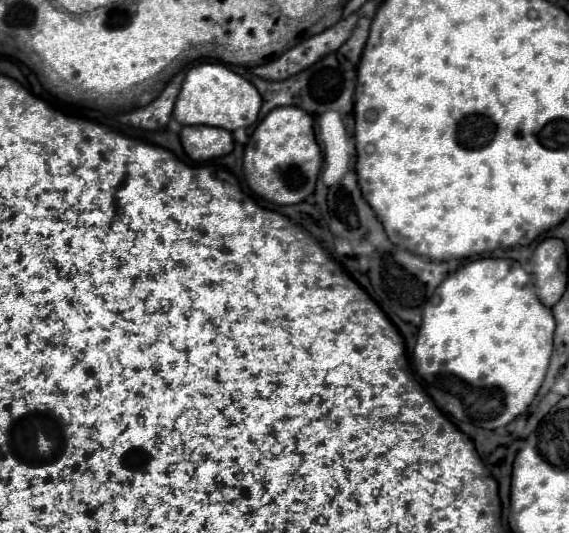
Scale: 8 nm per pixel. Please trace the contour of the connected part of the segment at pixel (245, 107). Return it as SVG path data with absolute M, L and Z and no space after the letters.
M198 64L188 70L182 90L176 98L172 118L182 126L218 126L234 132L236 128L248 128L258 120L262 98L258 90L236 72L222 64Z

